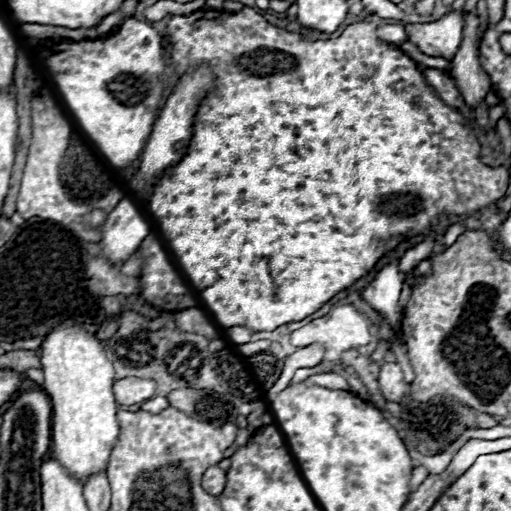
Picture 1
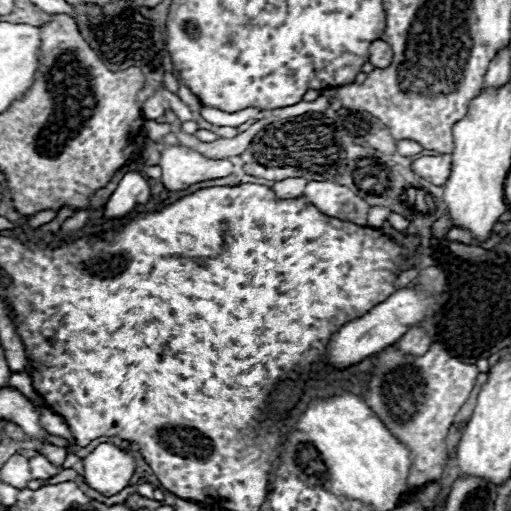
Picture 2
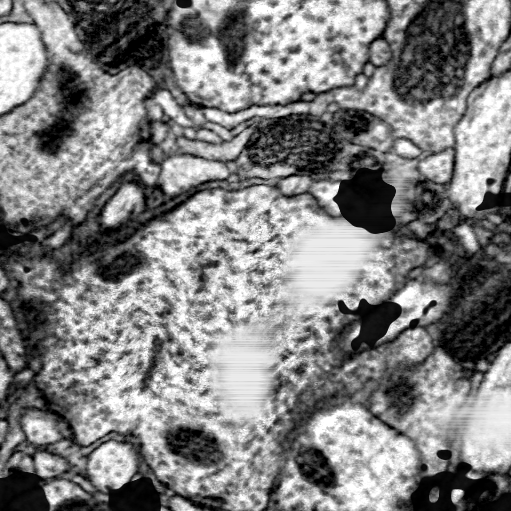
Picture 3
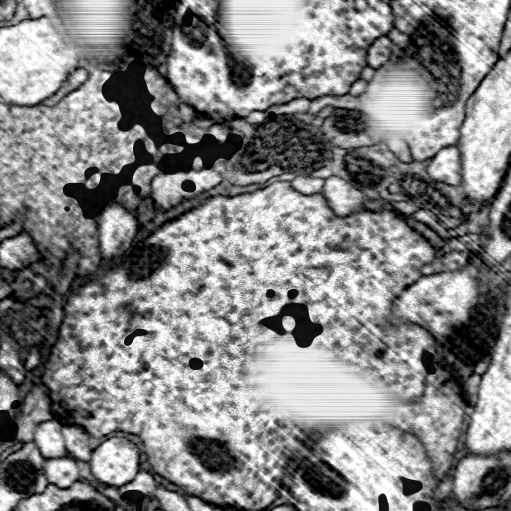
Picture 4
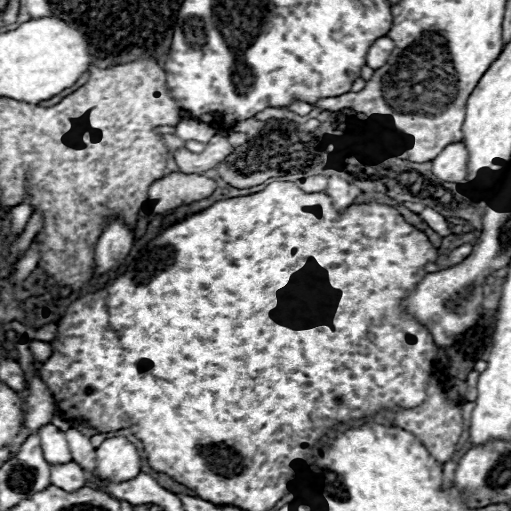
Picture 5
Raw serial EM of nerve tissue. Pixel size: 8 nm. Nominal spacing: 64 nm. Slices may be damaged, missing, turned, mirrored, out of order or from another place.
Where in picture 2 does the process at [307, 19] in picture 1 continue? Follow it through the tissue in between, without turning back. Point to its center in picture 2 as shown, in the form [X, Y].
[109, 468]

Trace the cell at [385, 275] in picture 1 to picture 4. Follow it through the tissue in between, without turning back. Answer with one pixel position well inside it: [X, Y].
[118, 227]

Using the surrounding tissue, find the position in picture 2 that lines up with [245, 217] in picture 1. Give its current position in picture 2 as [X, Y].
[234, 299]

